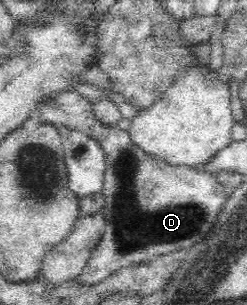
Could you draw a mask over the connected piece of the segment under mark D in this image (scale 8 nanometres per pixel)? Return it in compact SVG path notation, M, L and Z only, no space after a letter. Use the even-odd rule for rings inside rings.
M76 89L66 91L56 98L50 98L39 110L42 122L57 127L80 130L100 143L105 155L103 194L105 199L106 232L91 253L90 259L77 280L86 286L96 286L104 282L118 270L134 267L144 262L156 260L160 256L182 251L195 245L211 229L220 207L230 198L224 186L212 173L198 171L186 166L171 166L168 162L147 154L131 140L129 132L111 124L107 126L93 114L93 104Z

